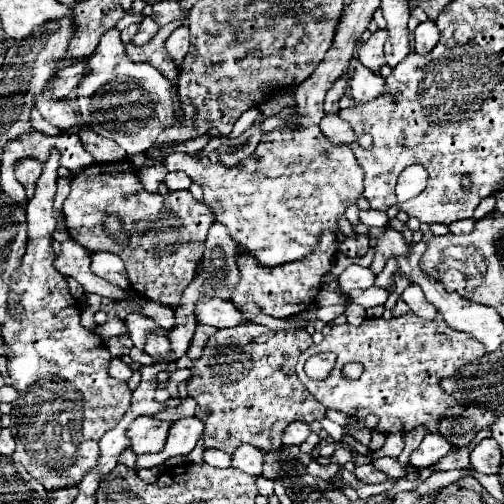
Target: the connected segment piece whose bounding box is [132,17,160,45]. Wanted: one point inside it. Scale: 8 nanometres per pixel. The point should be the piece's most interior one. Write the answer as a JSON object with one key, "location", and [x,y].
{"location":[148,28]}

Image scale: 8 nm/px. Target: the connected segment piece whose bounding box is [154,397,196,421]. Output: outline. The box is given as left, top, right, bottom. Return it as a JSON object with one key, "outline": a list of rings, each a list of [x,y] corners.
{"outline":[[[184,397],[178,405],[174,405],[174,409],[164,409],[164,411],[158,411],[154,417],[158,419],[166,419],[166,421],[176,421],[180,417],[192,417],[194,415],[194,409],[196,409],[196,401],[190,399],[190,397]]]}

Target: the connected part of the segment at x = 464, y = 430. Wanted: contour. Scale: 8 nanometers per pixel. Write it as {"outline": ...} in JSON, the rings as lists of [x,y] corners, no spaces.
{"outline":[[[468,407],[458,417],[446,417],[440,425],[440,435],[446,437],[452,445],[464,447],[468,445],[476,433],[494,423],[494,413],[486,407]]]}

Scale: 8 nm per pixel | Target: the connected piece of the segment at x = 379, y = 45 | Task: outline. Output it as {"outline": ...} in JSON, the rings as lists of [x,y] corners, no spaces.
{"outline":[[[378,29],[376,33],[370,35],[370,39],[366,43],[362,43],[358,47],[360,63],[374,73],[378,73],[380,67],[384,65],[384,41],[386,41],[386,37],[388,37],[386,29]]]}

